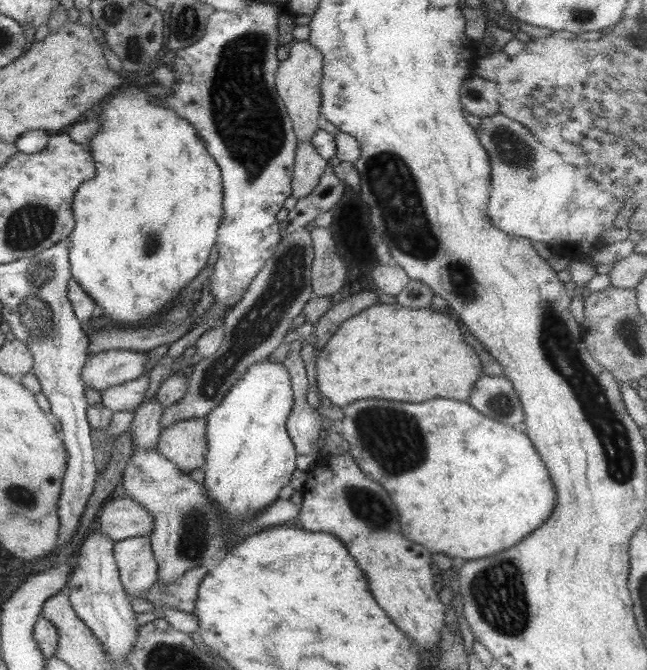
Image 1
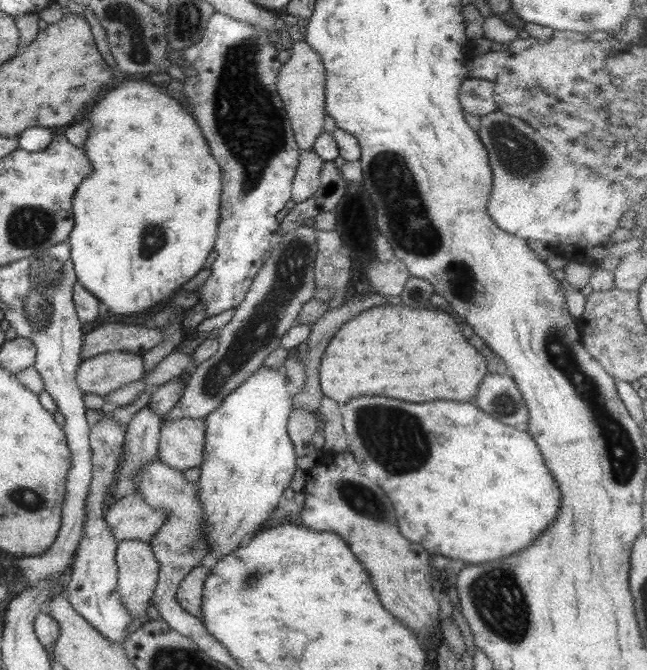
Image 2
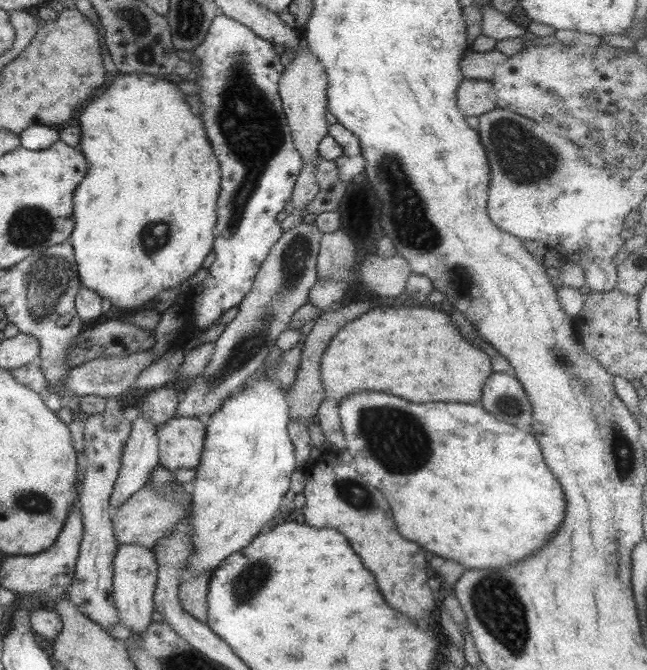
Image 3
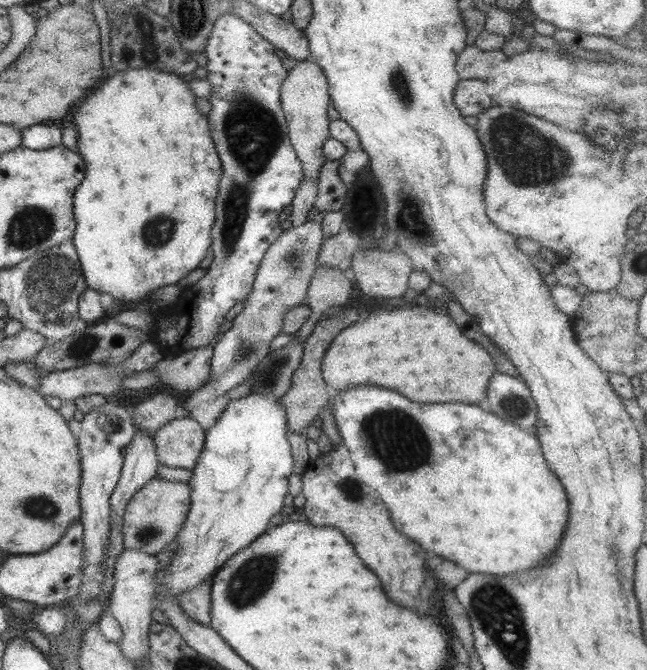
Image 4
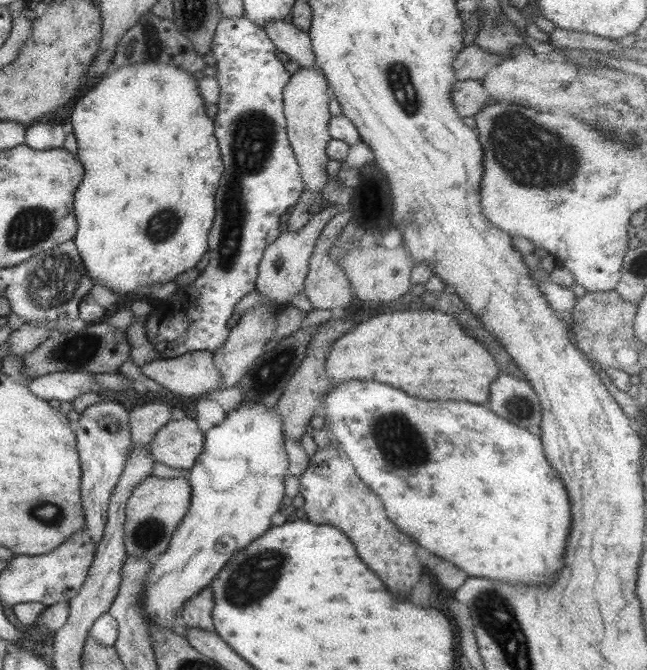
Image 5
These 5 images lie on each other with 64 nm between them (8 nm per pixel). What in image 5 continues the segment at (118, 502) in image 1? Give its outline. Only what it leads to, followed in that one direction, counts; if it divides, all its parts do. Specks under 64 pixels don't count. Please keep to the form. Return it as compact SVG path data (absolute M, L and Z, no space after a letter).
M148 476L128 497L125 510L125 547L127 556L155 560L170 545L174 531L189 512L191 487L186 478L157 478Z

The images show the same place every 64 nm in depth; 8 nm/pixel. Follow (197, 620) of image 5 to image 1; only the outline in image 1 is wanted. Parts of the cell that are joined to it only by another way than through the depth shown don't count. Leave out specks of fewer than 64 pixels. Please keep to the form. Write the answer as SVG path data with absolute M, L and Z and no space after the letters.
M203 565L187 570L184 576L174 580L170 586L162 586L159 581L154 582L152 588L144 592L143 599L148 599L155 608L174 607L183 613L194 614L194 606L198 600L198 586L202 578L208 574Z

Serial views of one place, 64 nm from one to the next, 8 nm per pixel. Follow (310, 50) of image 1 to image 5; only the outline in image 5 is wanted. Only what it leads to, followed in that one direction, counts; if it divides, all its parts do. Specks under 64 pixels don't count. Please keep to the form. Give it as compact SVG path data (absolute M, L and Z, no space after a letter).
M318 67L298 68L290 76L290 80L284 86L283 113L287 120L287 135L289 142L300 166L302 180L305 188L314 194L315 200L322 194L322 190L328 184L326 170L329 160L326 146L330 143L329 122L332 113L329 111L330 96L327 93L327 82L324 74Z

